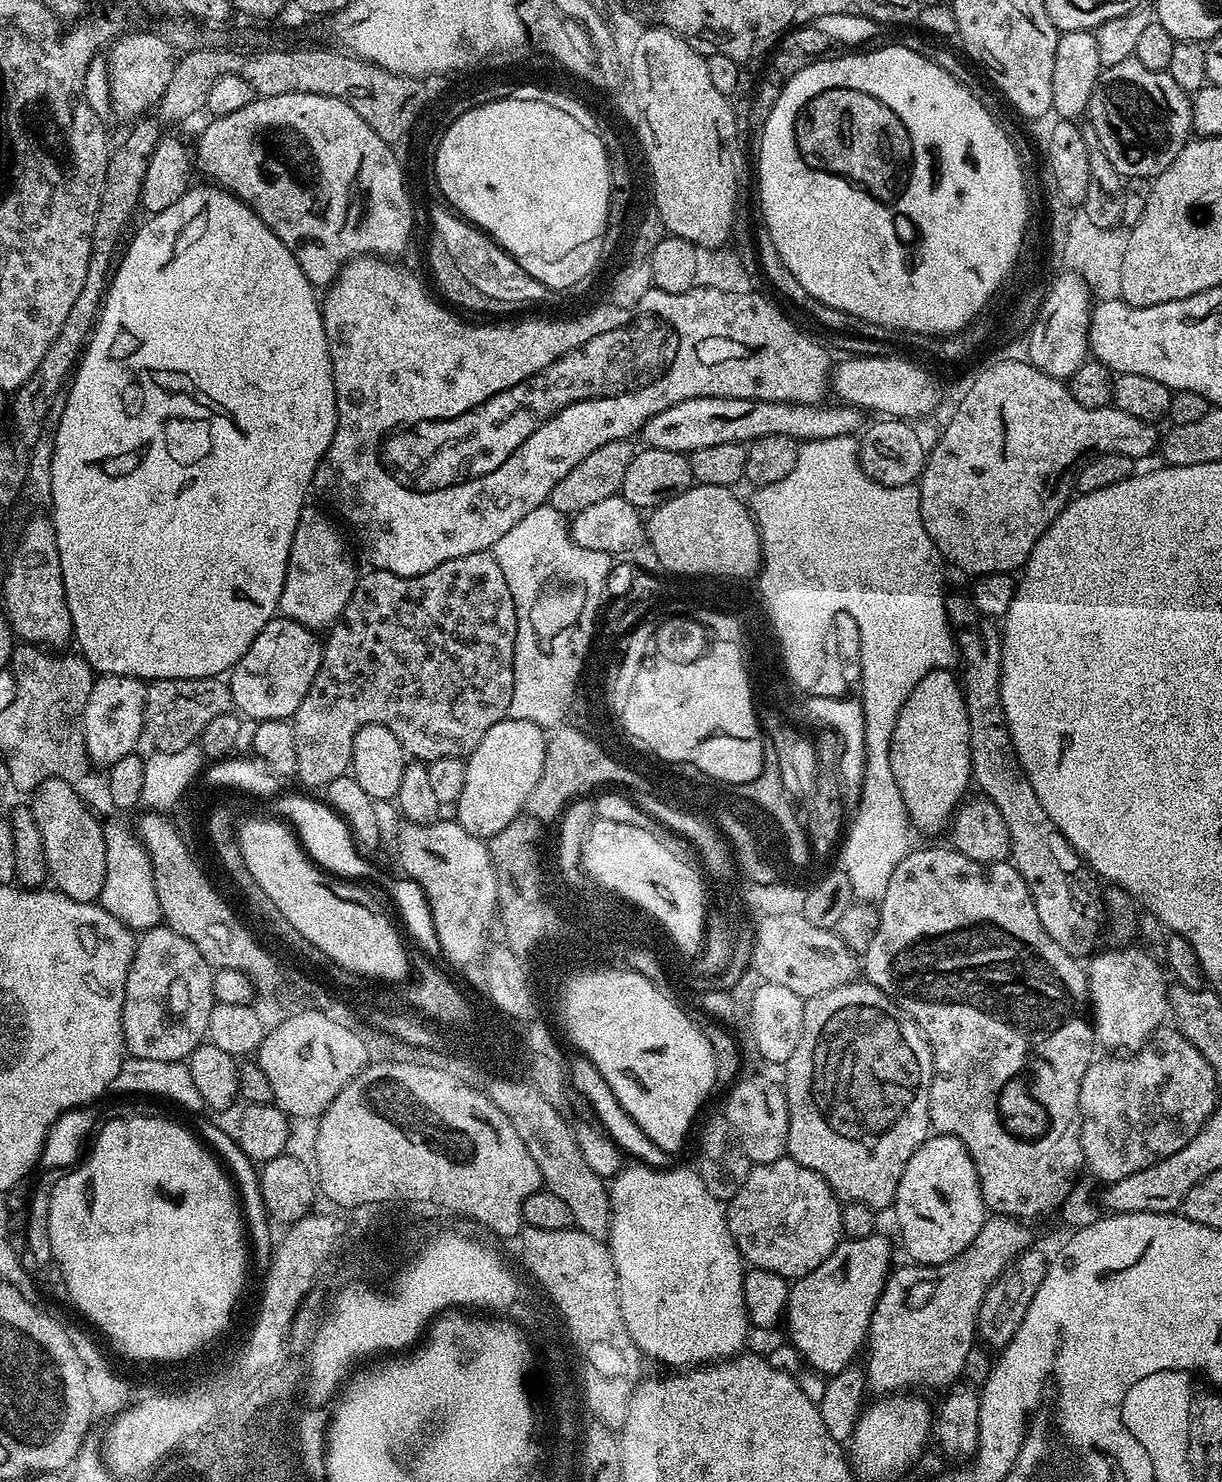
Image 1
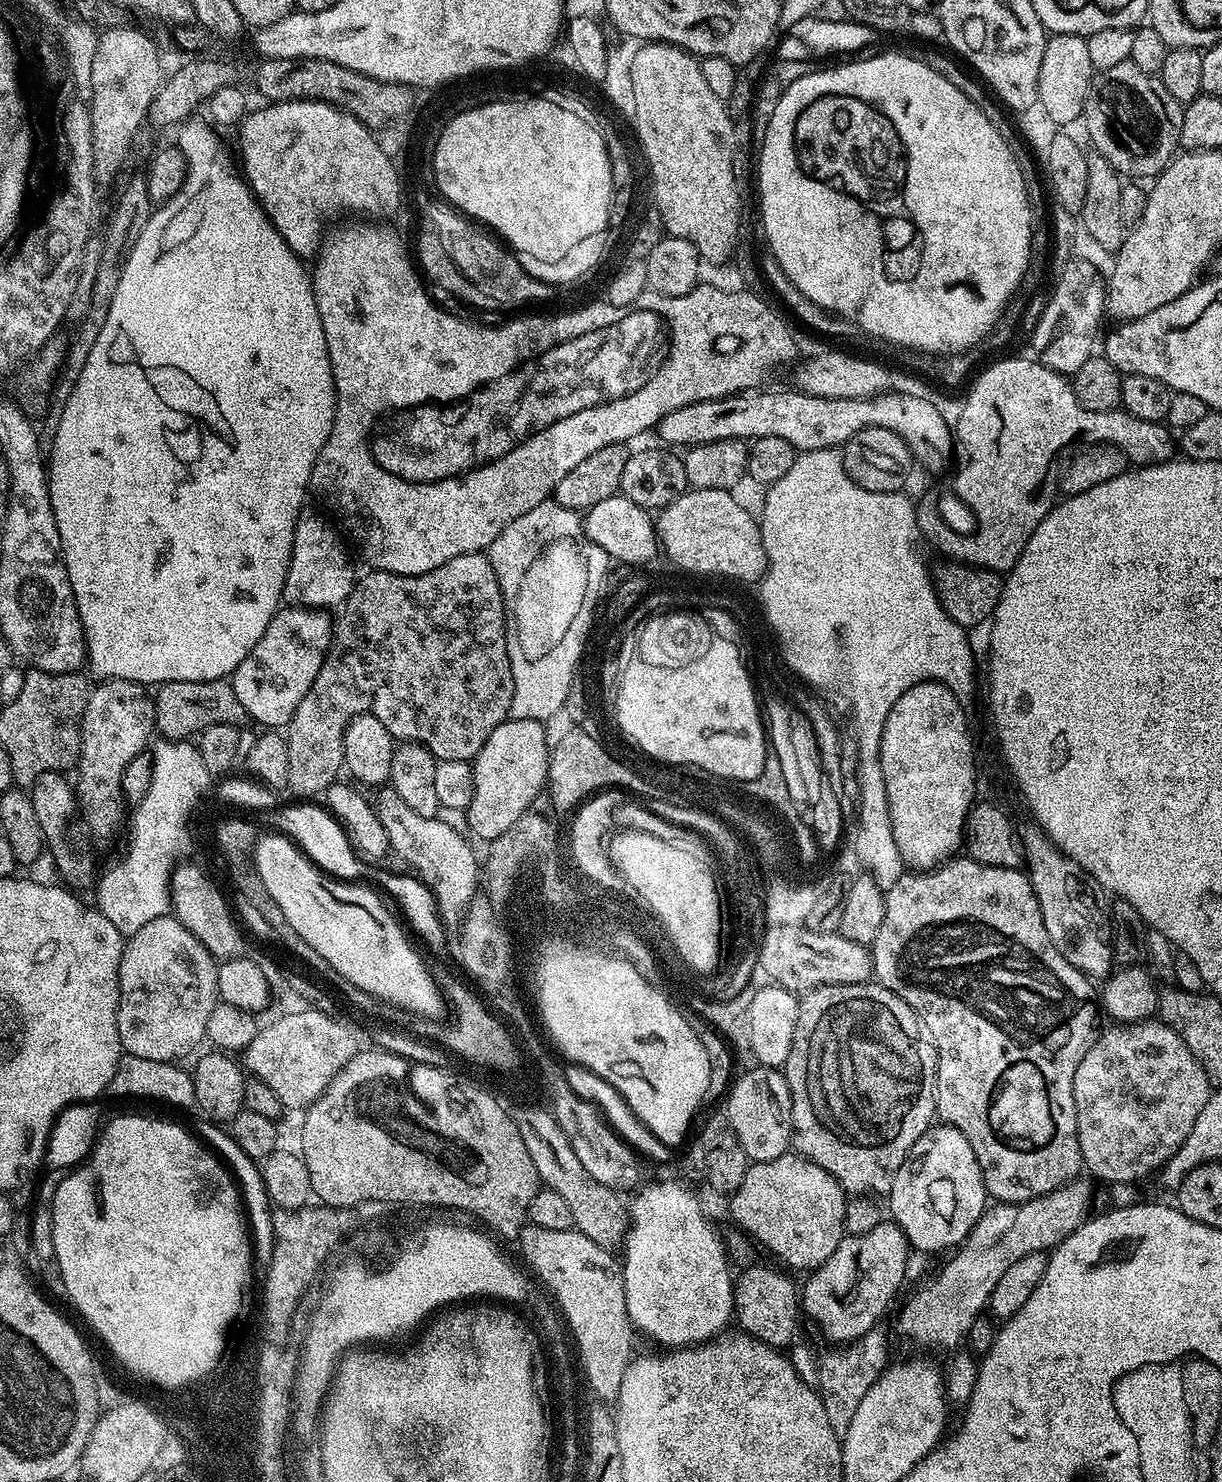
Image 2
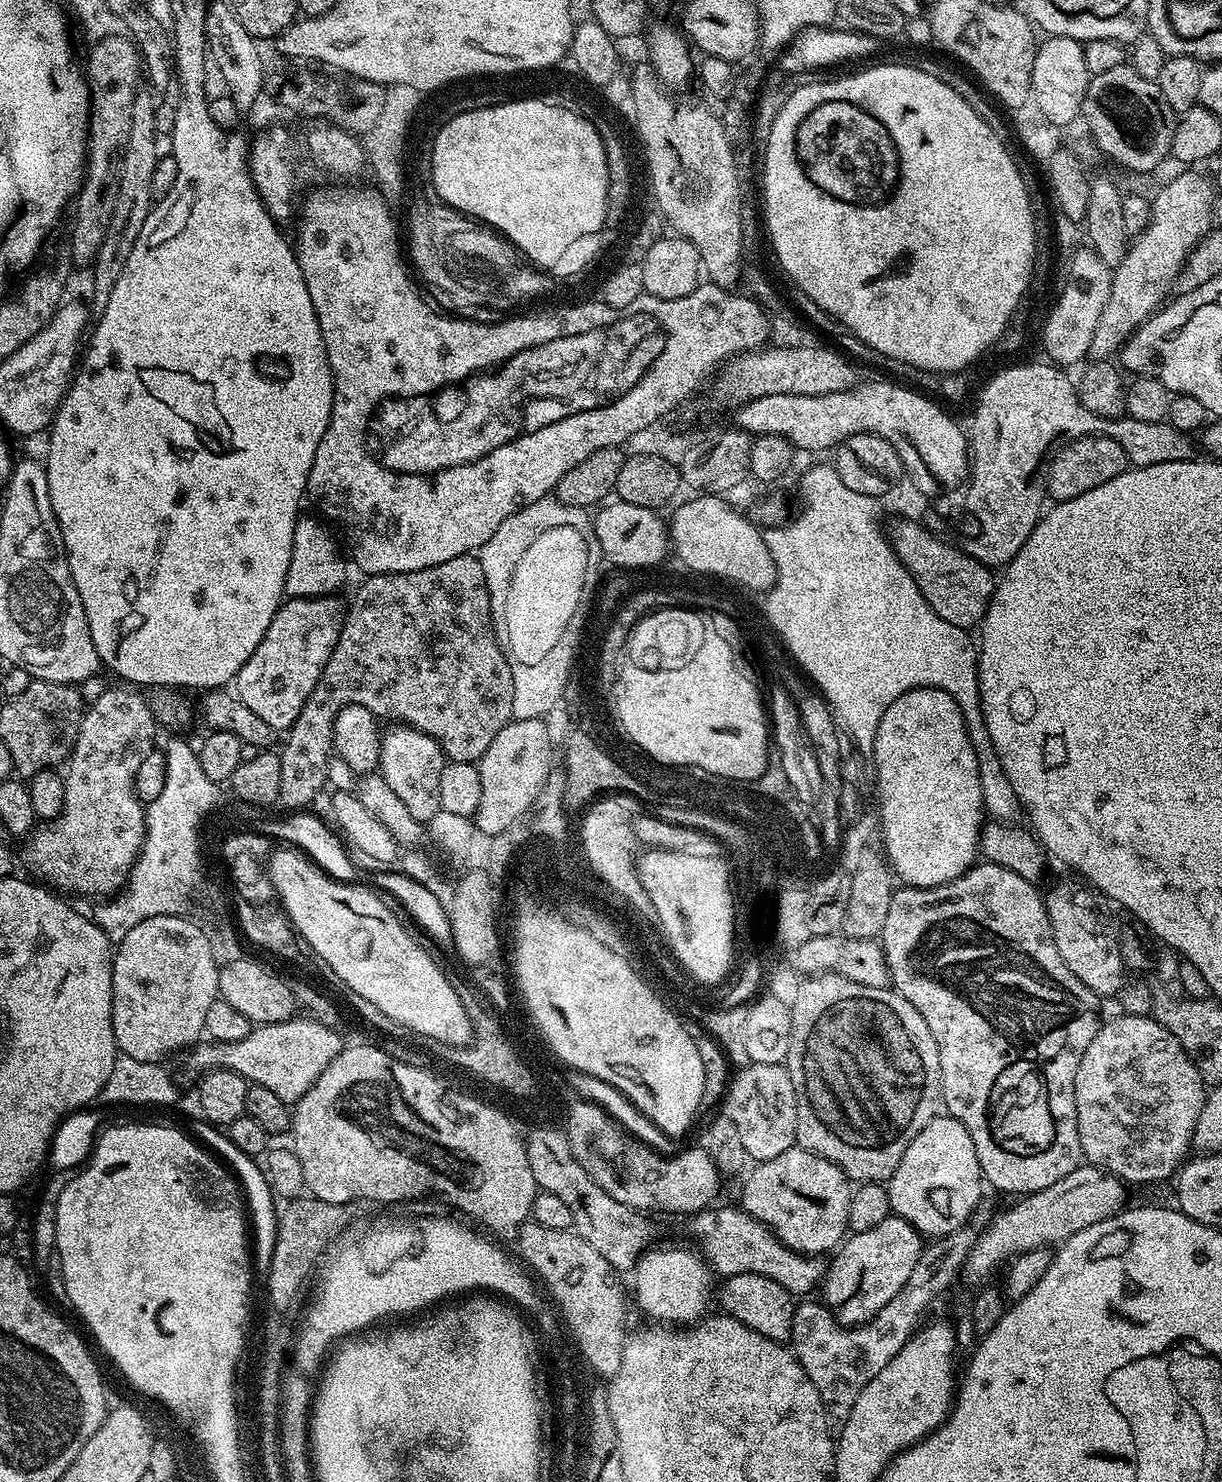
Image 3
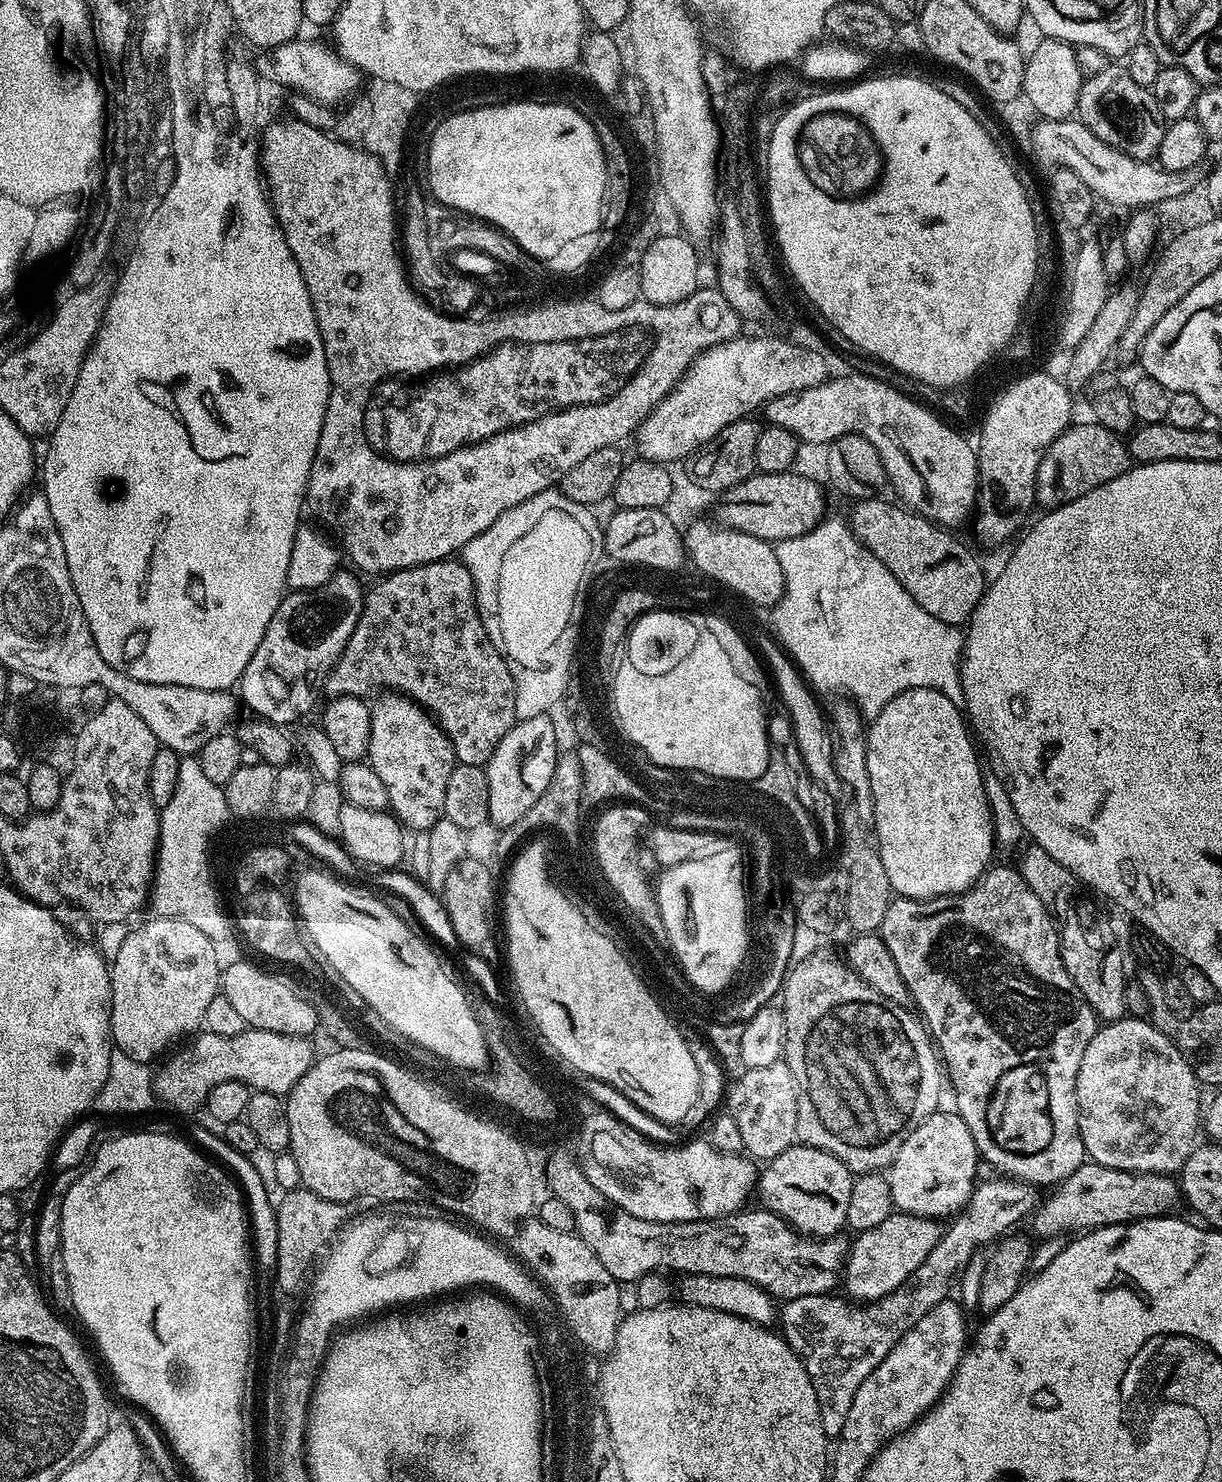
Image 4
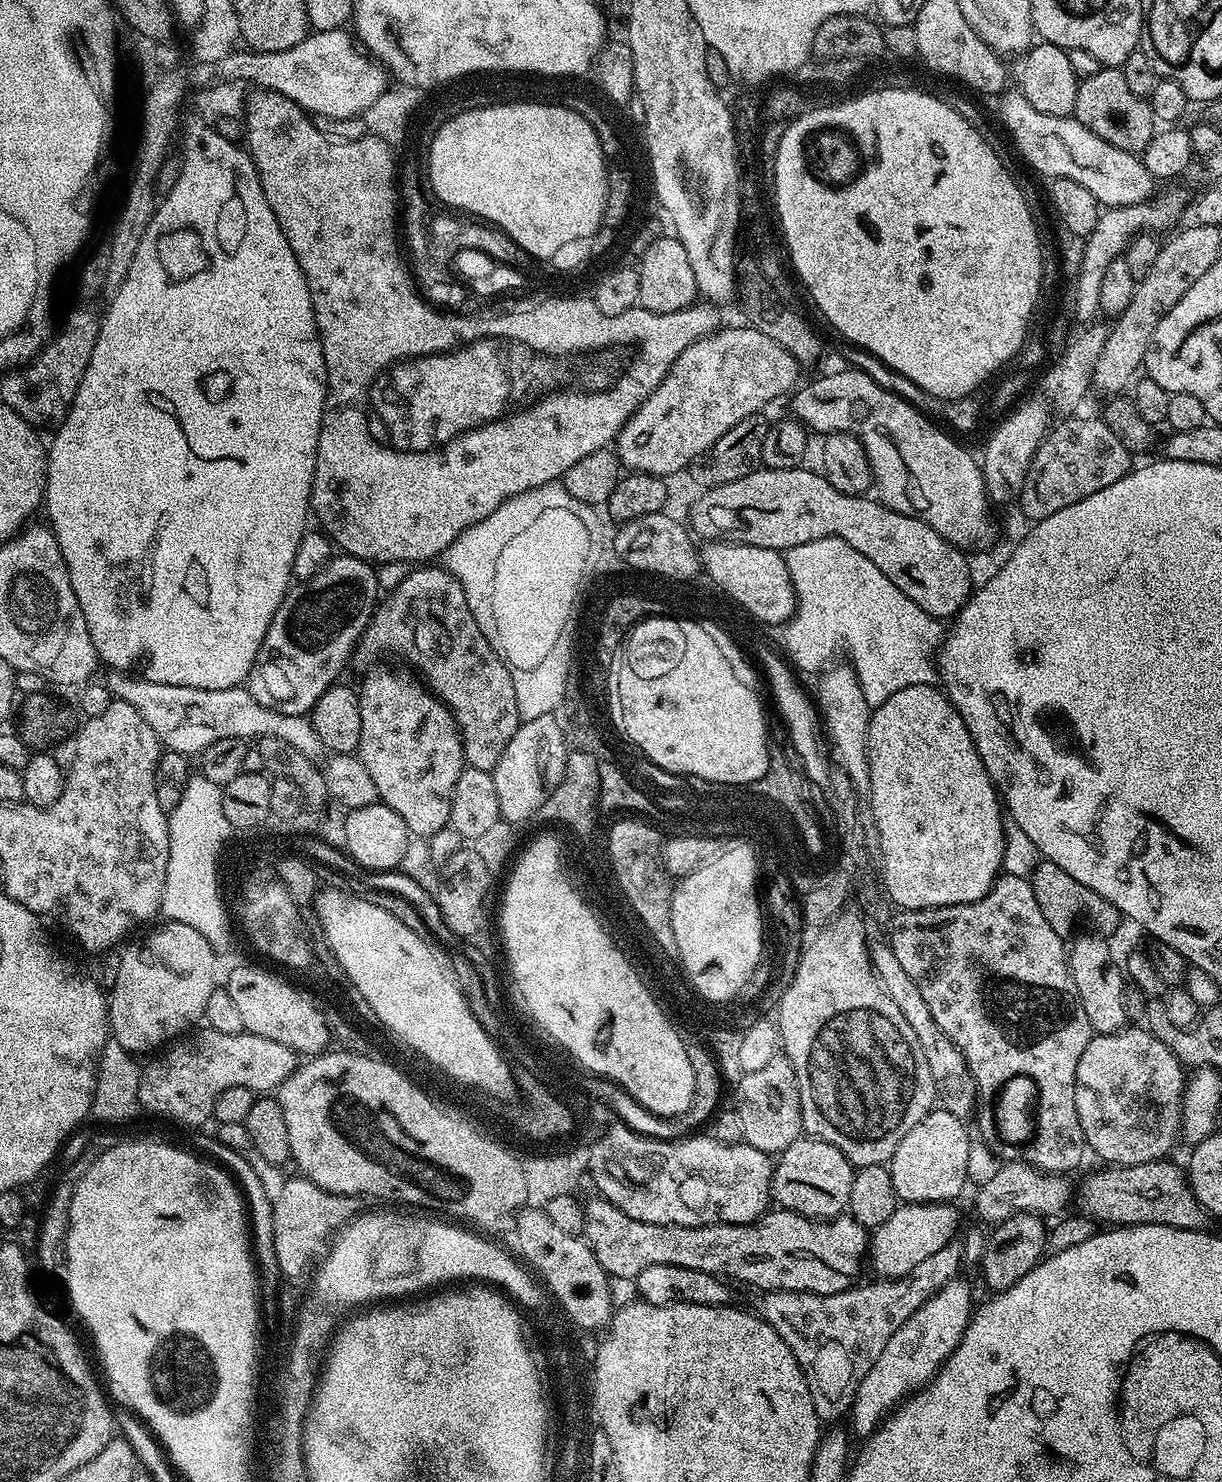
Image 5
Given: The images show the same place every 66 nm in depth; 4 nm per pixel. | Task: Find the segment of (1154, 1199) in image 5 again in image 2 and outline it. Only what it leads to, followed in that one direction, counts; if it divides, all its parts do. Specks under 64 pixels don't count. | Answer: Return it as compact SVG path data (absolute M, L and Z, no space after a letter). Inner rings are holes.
M1084 1178L1063 1184L1049 1196L1039 1196L1024 1204L993 1203L978 1218L963 1244L947 1257L949 1260L940 1273L903 1297L904 1305L896 1316L897 1330L920 1348L959 1349L967 1341L970 1326L989 1307L994 1286L998 1286L1002 1274L1018 1258L1051 1250L1070 1238L1089 1219L1091 1204L1092 1188Z

